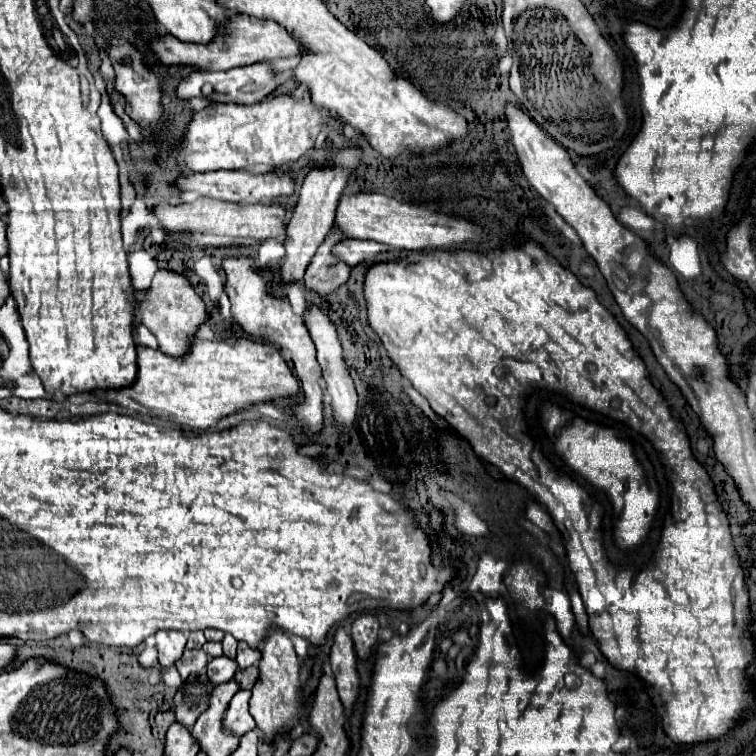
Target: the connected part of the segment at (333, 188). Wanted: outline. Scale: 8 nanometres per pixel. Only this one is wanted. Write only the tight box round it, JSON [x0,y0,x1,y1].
[280,145,362,283]

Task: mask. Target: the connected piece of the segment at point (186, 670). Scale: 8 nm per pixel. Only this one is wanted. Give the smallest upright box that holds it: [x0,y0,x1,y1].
[176,649,208,679]

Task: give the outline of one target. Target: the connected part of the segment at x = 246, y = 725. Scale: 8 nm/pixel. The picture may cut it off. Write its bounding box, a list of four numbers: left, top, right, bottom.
[224,689,256,737]

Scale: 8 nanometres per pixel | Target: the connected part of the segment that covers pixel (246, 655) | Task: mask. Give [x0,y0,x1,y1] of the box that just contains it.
[236,643,262,669]

